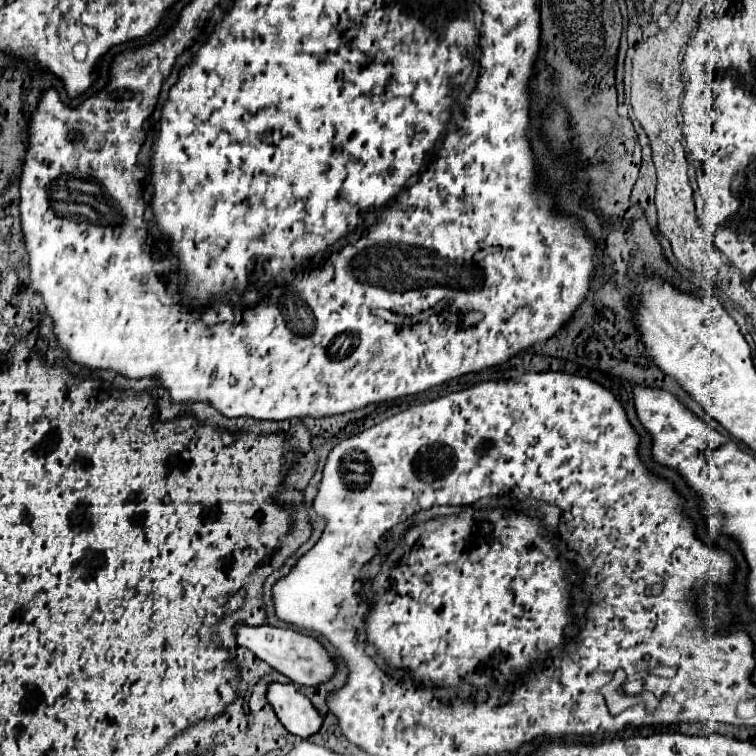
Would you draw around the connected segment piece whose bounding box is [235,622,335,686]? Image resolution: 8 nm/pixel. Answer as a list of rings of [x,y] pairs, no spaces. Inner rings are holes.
[[[237,622],[235,638],[237,638],[239,646],[249,648],[255,656],[265,660],[277,672],[289,676],[299,686],[317,686],[319,682],[325,682],[335,672],[335,666],[333,666],[327,650],[313,636],[305,636],[291,628],[273,628],[269,624],[249,626],[249,624]]]

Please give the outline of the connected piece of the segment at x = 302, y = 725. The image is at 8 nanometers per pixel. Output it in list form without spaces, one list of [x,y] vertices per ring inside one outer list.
[[[271,682],[267,690],[267,700],[277,718],[291,734],[307,738],[321,728],[323,718],[319,716],[311,700],[301,694],[293,684]]]

